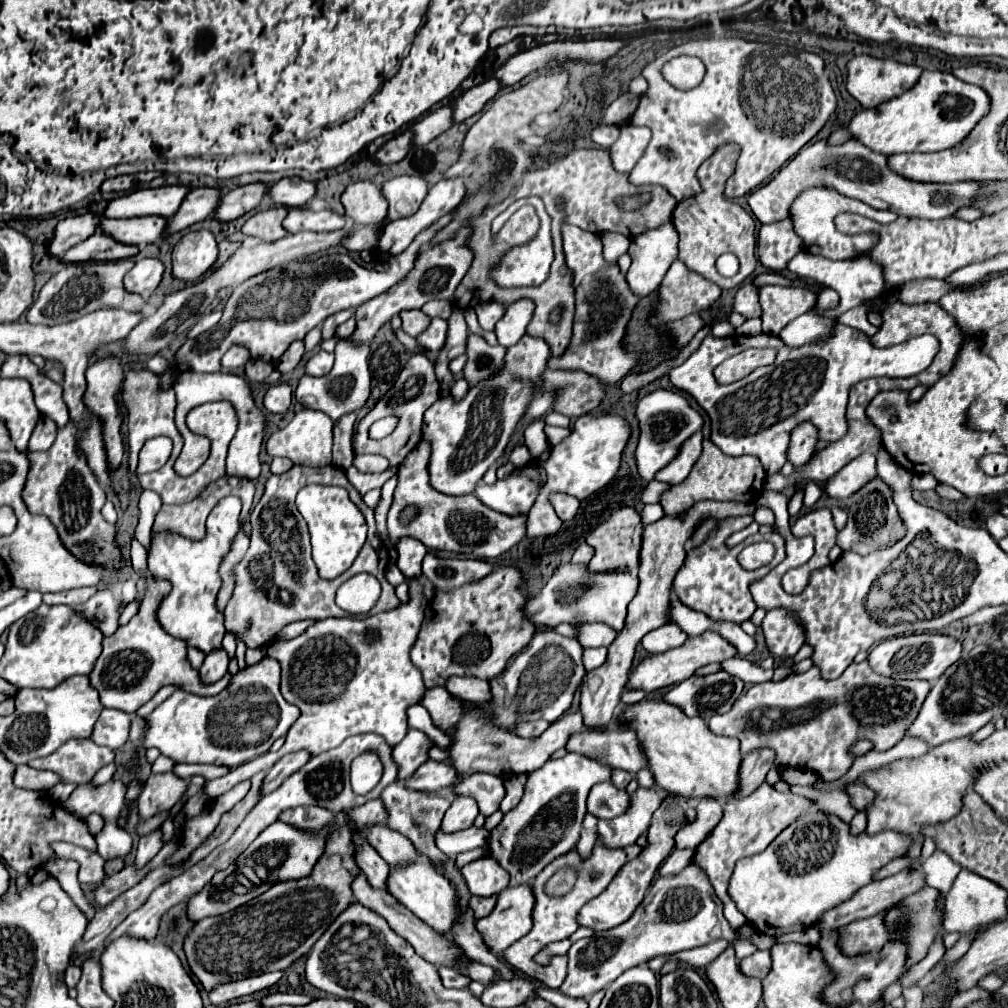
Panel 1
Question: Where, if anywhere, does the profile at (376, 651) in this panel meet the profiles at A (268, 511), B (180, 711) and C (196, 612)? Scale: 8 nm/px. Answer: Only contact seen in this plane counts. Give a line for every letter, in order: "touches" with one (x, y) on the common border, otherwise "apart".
A: touches (333, 617)
B: touches (282, 694)
C: apart

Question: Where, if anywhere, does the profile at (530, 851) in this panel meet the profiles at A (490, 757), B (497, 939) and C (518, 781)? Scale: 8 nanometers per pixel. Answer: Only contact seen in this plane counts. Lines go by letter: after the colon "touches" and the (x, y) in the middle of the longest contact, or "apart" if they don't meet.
A: touches (539, 767)
B: touches (520, 884)
C: touches (521, 797)

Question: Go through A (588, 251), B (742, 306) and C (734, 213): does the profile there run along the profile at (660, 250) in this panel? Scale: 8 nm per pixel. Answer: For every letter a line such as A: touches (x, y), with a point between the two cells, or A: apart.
A: touches (628, 287)
B: apart
C: touches (677, 236)

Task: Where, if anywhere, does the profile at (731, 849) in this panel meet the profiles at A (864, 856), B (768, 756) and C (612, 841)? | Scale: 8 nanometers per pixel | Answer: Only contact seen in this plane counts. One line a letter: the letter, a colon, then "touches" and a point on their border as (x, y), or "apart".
A: touches (754, 854)
B: touches (752, 792)
C: apart

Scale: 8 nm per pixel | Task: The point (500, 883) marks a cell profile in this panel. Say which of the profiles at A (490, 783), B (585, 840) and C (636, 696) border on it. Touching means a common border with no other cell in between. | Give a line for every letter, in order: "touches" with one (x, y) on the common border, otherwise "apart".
A: apart
B: apart
C: apart

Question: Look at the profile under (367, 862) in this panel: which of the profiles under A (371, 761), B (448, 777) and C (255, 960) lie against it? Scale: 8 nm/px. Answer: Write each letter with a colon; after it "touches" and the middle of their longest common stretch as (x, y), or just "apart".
A: apart
B: apart
C: touches (357, 861)

